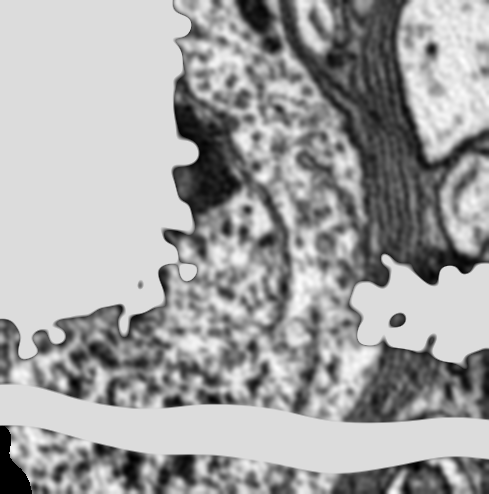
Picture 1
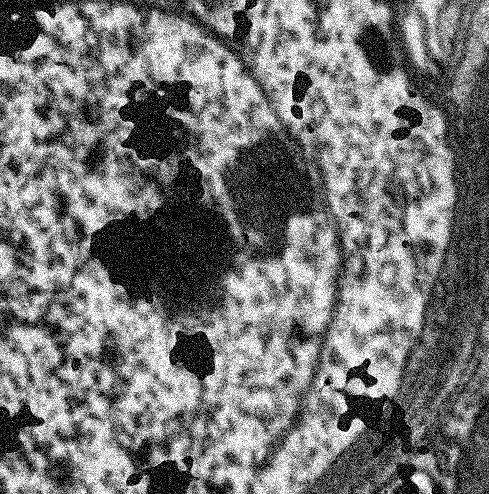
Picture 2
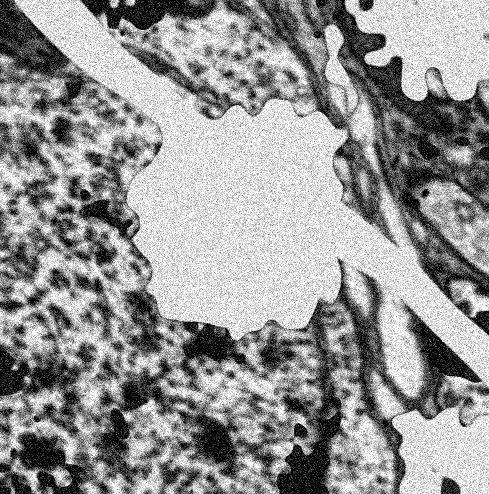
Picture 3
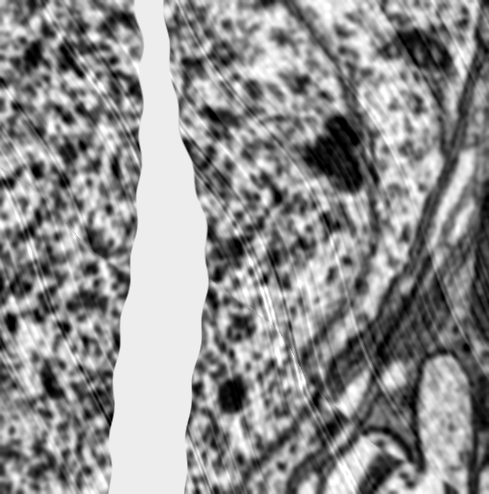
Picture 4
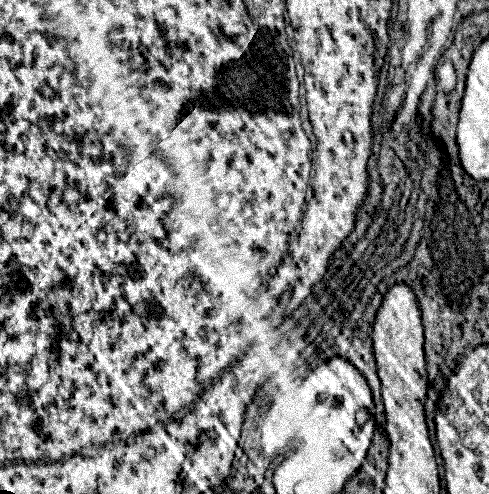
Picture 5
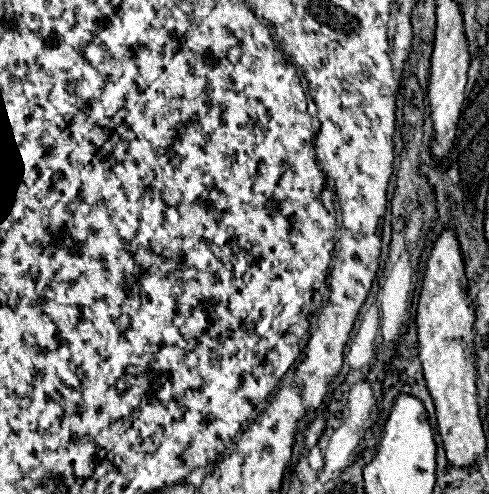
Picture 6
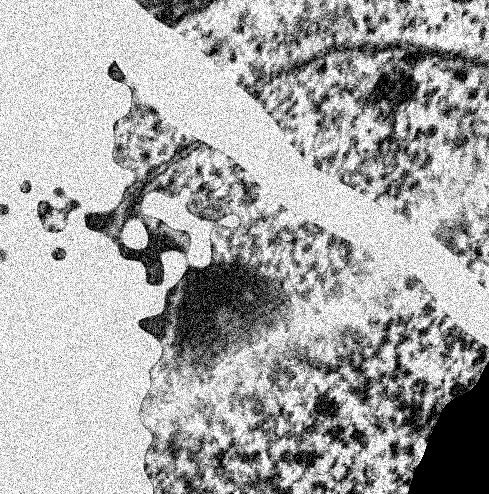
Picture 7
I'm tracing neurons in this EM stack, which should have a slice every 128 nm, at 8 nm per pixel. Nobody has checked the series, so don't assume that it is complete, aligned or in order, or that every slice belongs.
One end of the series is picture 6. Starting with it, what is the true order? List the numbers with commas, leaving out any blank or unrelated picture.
6, 3, 4, 5, 1, 2, 7

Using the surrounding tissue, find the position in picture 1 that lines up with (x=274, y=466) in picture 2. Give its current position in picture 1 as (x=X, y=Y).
(x=300, y=492)

